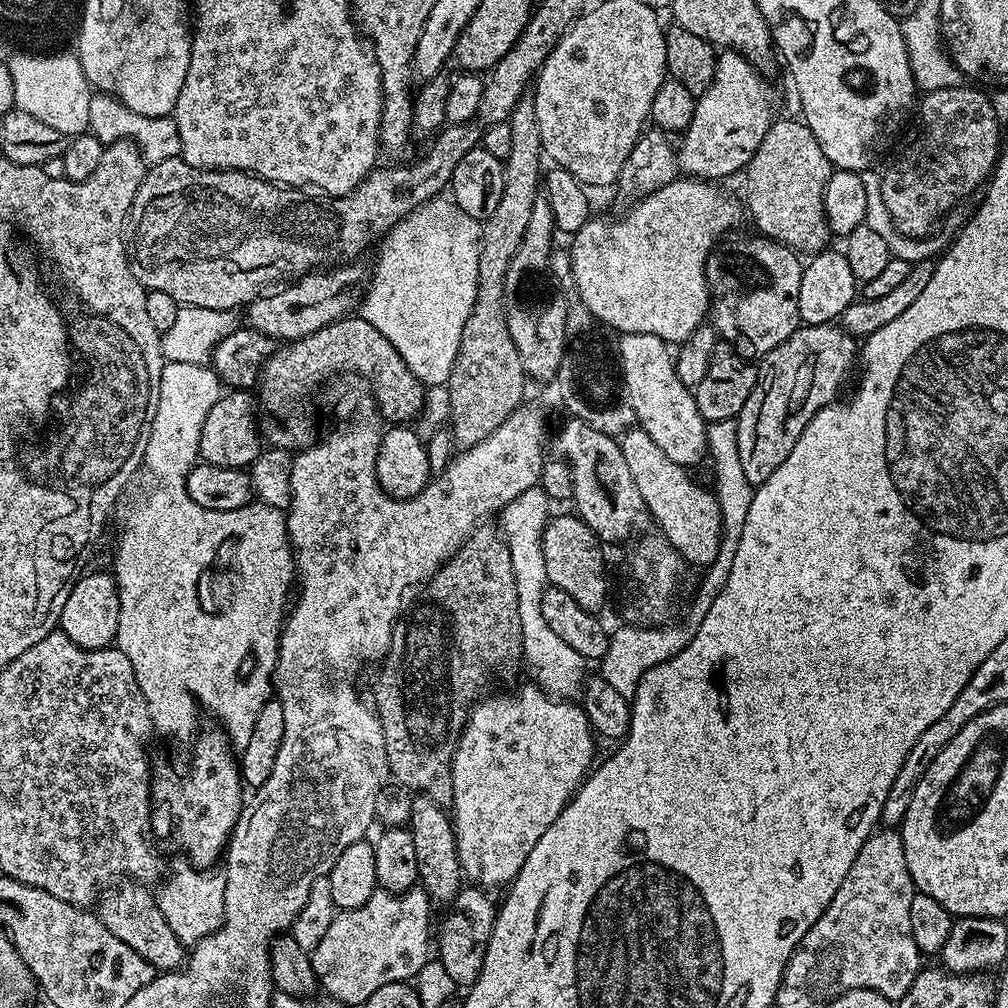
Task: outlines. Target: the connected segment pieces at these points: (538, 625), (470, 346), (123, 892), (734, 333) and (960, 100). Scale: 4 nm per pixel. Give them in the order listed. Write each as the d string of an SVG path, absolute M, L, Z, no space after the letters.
M537 486L518 494L514 502L510 502L502 510L504 516L503 535L510 550L510 558L514 566L514 586L518 586L518 618L522 622L523 659L528 659L532 667L535 683L545 692L557 698L576 698L581 695L586 679L586 661L571 646L566 646L542 616L542 594L550 587L547 570L543 560L543 532L550 519L550 501L543 488Z
M524 95L514 106L511 116L506 123L510 126L511 145L510 158L504 161L504 189L502 190L502 202L498 202L498 210L490 214L490 218L483 221L481 230L481 254L478 255L478 288L477 300L474 302L473 312L466 320L462 329L461 345L458 346L458 354L454 362L453 372L449 376L446 385L448 391L448 408L452 411L452 424L450 431L453 441L461 449L472 448L482 442L484 438L490 438L502 422L515 408L521 407L524 396L524 380L526 373L522 358L519 357L518 346L508 329L508 319L505 316L504 288L509 283L508 271L510 262L515 258L518 246L522 246L522 238L526 234L526 222L530 222L530 214L538 203L538 193L542 188L542 168L540 172L540 160L544 156L542 146L542 134L538 130L538 114L536 102L531 95Z
M127 878L121 879L99 893L99 904L98 915L106 930L110 930L114 938L126 942L134 954L146 958L153 969L175 970L185 963L186 946L174 934L174 930L166 926L166 918L162 918L162 910L158 910L158 902L149 885Z
M759 234L744 236L741 240L728 238L712 249L704 267L710 293L710 324L716 329L716 335L723 343L732 345L739 356L755 361L764 356L774 346L786 342L790 334L801 327L798 314L798 286L802 282L802 260L797 253L783 244Z
M961 86L923 93L915 109L916 137L901 150L900 157L888 169L883 169L880 177L882 202L890 218L895 222L896 229L903 236L927 237L935 229L932 228L935 224L937 227L953 208L965 203L971 197L968 195L976 187L979 189L991 177L992 169L996 166L996 159L1000 156L1002 147L1000 141L1002 122L994 114L991 95L979 87L968 87L972 88Z

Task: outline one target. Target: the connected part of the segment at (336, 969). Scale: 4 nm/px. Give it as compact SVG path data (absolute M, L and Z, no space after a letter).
M420 886L412 887L406 892L388 892L382 887L377 887L362 906L337 911L334 922L330 922L330 930L326 930L322 942L318 942L318 946L310 954L319 987L323 991L325 988L328 991L325 993L331 999L340 1000L346 1006L363 1006L370 998L370 994L374 994L374 990L411 981L430 959L428 908L428 895Z

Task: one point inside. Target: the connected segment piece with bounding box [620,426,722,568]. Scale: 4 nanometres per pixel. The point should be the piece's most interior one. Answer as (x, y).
(688, 515)

